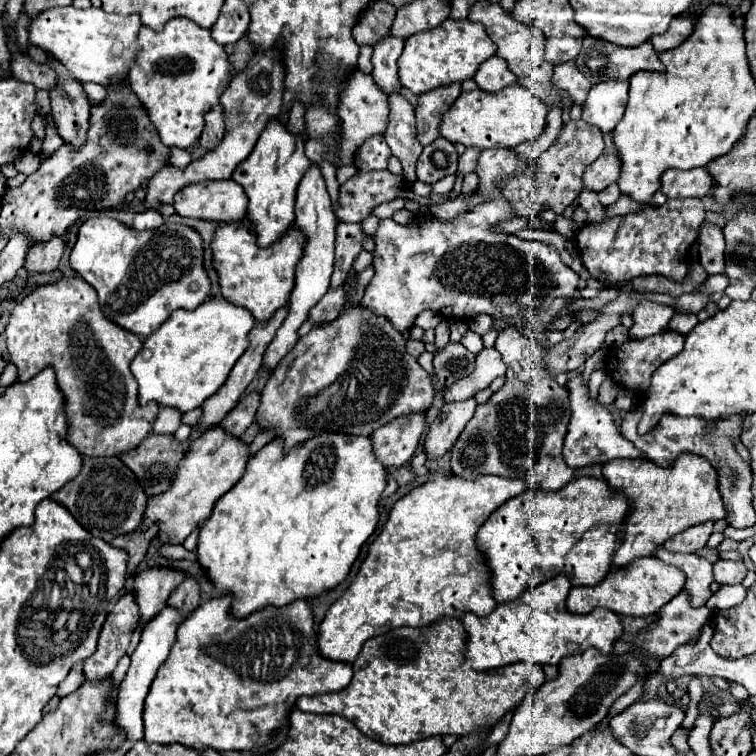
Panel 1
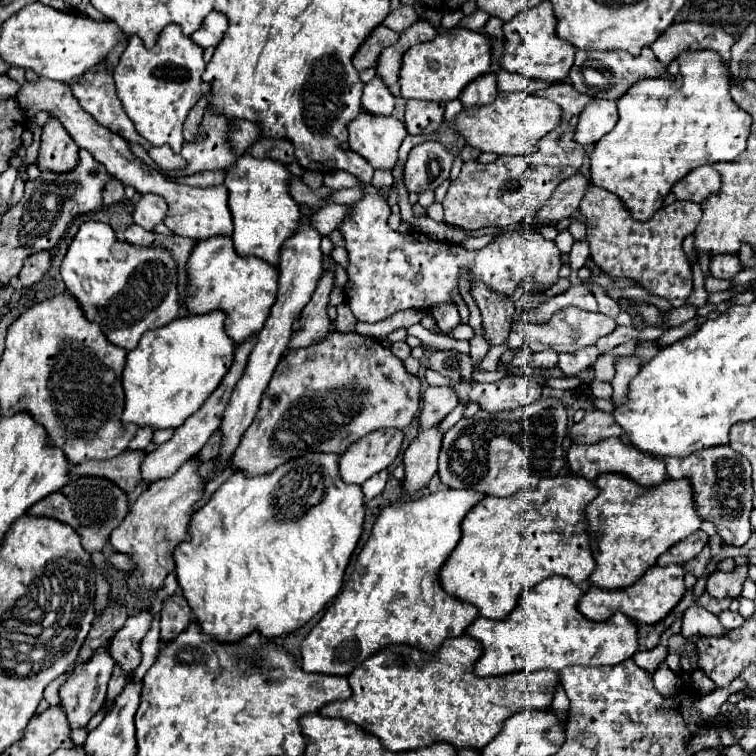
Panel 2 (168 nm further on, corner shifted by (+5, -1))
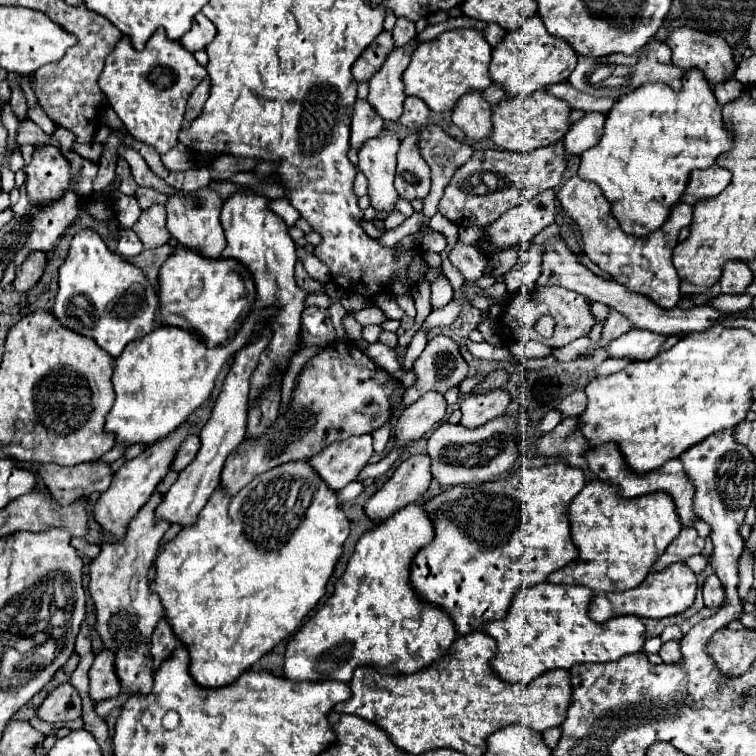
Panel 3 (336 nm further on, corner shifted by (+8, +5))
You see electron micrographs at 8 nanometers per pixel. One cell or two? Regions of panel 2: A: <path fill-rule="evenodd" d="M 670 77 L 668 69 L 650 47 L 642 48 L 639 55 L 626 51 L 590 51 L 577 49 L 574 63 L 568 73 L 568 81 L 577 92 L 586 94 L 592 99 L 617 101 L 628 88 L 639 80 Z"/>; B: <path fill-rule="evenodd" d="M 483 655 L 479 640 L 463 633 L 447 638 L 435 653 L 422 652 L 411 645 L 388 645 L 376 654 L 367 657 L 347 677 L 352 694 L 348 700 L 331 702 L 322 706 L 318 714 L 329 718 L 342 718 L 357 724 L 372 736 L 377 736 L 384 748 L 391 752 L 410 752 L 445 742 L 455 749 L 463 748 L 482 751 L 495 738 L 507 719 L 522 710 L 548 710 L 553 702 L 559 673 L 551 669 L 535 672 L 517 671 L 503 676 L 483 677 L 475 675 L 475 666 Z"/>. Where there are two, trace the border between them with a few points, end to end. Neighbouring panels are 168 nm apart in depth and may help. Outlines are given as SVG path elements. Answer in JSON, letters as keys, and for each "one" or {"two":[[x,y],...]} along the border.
{"A":"one","B":"one"}

